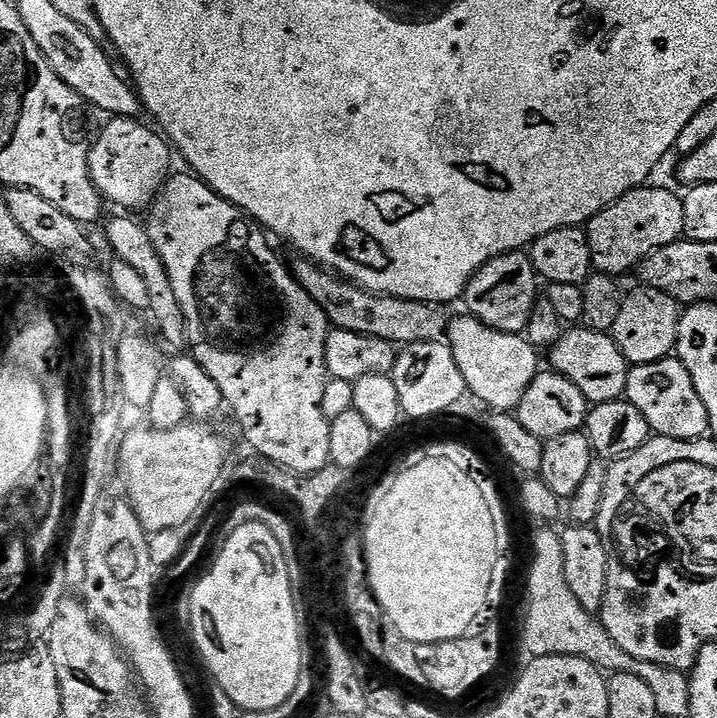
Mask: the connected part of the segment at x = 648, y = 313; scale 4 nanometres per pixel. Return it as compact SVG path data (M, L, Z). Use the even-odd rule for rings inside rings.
M636 286L629 296L627 293L621 299L618 322L614 322L610 335L615 340L618 350L622 350L629 365L667 360L673 355L676 347L681 315L681 305L674 298L670 298L670 294L662 290Z

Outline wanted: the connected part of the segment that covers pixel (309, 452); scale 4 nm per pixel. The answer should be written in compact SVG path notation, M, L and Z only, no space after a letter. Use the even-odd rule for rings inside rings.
M188 170L183 171L170 175L161 186L147 209L146 227L154 250L160 255L160 260L166 266L170 286L174 286L174 298L178 298L178 306L184 315L184 323L188 325L190 344L196 347L194 358L218 386L225 405L229 409L232 407L232 412L236 415L241 430L244 431L244 440L252 447L251 451L255 455L263 457L265 461L273 460L274 463L281 464L282 467L289 468L292 472L300 472L301 477L307 477L313 472L322 470L330 463L330 421L323 412L324 391L330 379L326 364L326 342L330 331L328 316L322 310L322 306L318 306L318 302L314 302L314 298L310 298L310 294L306 294L304 287L296 281L289 265L287 268L276 257L275 250L268 245L267 238L269 239L269 237L266 235L265 229L257 224L243 208L239 208L237 204L231 204L226 198L218 195L199 176Z

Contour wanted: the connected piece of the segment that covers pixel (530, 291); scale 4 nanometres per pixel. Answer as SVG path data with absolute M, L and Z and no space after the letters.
M527 251L507 252L490 262L486 262L470 278L464 287L462 304L467 311L499 332L523 333L530 322L531 311L534 310L538 291L538 277L532 265L531 255Z

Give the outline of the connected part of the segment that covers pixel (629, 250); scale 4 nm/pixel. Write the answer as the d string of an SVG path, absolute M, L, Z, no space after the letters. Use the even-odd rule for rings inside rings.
M641 186L606 206L586 225L592 266L597 273L620 278L654 250L684 236L684 201L668 188Z

